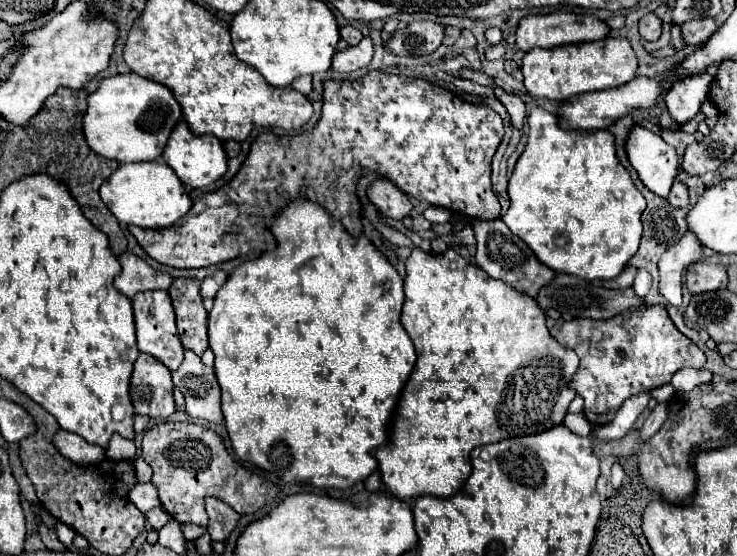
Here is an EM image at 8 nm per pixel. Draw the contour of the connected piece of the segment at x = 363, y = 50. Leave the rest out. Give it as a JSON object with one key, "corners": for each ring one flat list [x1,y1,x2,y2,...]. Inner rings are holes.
{"corners":[[363,38,357,46,349,46,347,50,343,52,337,52,333,56,333,70,335,72,355,72,355,70,361,70,365,68,373,58,373,42,371,38]]}

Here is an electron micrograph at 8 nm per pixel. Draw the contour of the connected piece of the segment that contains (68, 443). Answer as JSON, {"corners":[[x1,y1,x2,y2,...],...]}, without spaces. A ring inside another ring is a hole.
{"corners":[[57,430,52,443,67,460,73,460,77,464,97,464,105,460,105,450,101,446,89,444,81,436,69,434,65,430]]}

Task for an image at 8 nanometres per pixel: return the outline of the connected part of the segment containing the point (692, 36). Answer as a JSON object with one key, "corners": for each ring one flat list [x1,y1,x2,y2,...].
{"corners":[[701,18,701,20,693,20,693,22,685,22,681,26,681,38,685,44,691,46,701,46,705,44,705,40,709,40,709,36,715,32,717,24,713,18]]}

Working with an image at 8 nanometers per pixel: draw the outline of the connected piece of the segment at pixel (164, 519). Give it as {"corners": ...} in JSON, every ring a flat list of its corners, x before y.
{"corners":[[161,506,151,508,151,510,147,512,147,522,149,522,155,530,161,530,169,520,171,520,171,516,169,516]]}

